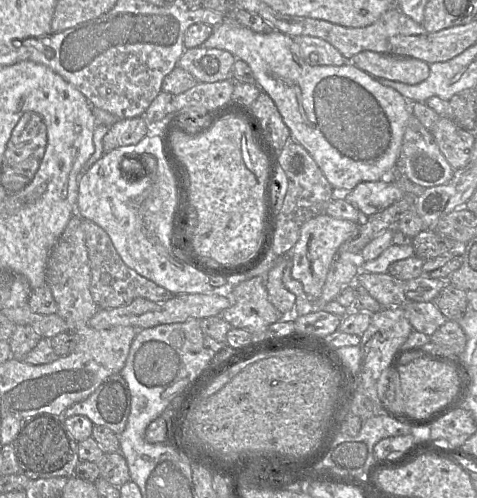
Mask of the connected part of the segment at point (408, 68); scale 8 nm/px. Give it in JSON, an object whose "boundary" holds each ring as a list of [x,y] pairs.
{"boundary":[[[363,51],[348,61],[374,78],[382,78],[409,85],[425,81],[430,74],[429,64],[411,57]]]}

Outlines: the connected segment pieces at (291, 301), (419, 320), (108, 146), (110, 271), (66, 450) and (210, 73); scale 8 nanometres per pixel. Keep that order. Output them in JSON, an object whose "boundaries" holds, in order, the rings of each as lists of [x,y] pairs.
{"boundaries":[[[[289,255],[278,258],[265,277],[269,301],[283,314],[293,315],[296,296],[283,284],[282,277],[289,264]]],[[[408,300],[403,307],[384,307],[384,308],[403,308],[413,330],[432,336],[448,319],[442,314],[438,307],[431,302],[416,302]]],[[[144,116],[118,119],[103,137],[104,153],[119,147],[135,145],[151,131]]],[[[82,219],[85,245],[91,270],[90,293],[100,309],[118,308],[130,304],[136,298],[164,303],[174,295],[163,287],[142,277],[122,261],[109,235],[90,220]]],[[[43,414],[20,420],[21,430],[12,442],[19,465],[18,474],[25,475],[30,480],[74,476],[81,461],[78,455],[78,442],[64,425],[64,418]]],[[[202,46],[186,49],[177,65],[189,72],[198,83],[232,80],[236,57],[230,52]]]]}

